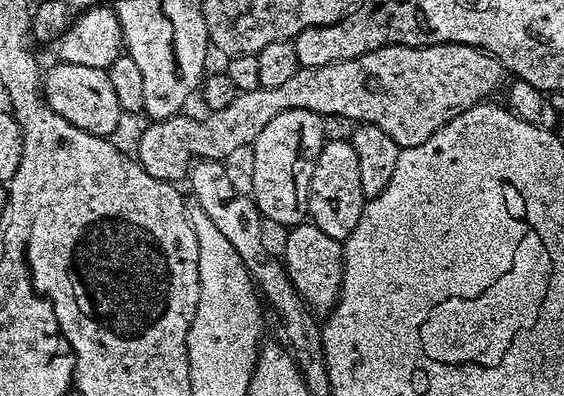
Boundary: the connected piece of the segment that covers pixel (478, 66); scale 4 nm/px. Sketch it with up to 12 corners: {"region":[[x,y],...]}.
{"region":[[461,42],[390,43],[298,67],[203,119],[142,132],[135,156],[176,183],[250,147],[289,110],[347,116],[405,149],[504,87]]}

